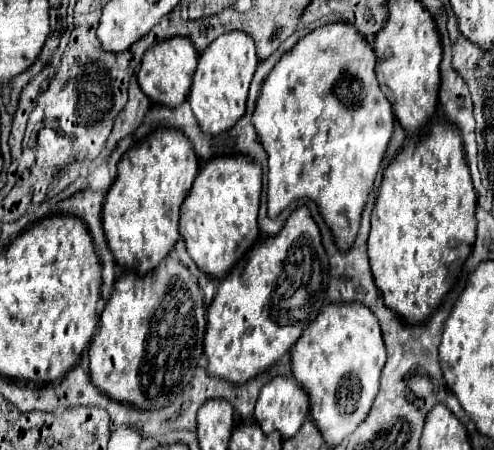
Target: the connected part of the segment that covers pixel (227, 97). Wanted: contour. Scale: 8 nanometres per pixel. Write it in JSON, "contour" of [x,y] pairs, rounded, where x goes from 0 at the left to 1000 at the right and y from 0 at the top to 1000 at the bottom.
{"contour":[[[462,69],[417,104],[417,113],[401,131],[401,153],[393,162],[393,184],[381,211],[393,260],[417,296],[462,291],[494,256],[502,193],[518,149],[518,104],[506,78],[494,78],[494,69]]]}

